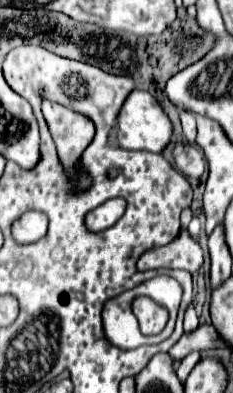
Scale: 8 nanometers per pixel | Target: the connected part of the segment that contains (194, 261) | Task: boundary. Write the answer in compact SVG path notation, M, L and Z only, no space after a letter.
M180 231L178 237L164 245L146 251L138 259L138 269L160 269L160 267L170 267L170 269L186 269L188 273L196 273L202 267L202 249L200 245L190 237L188 231Z

